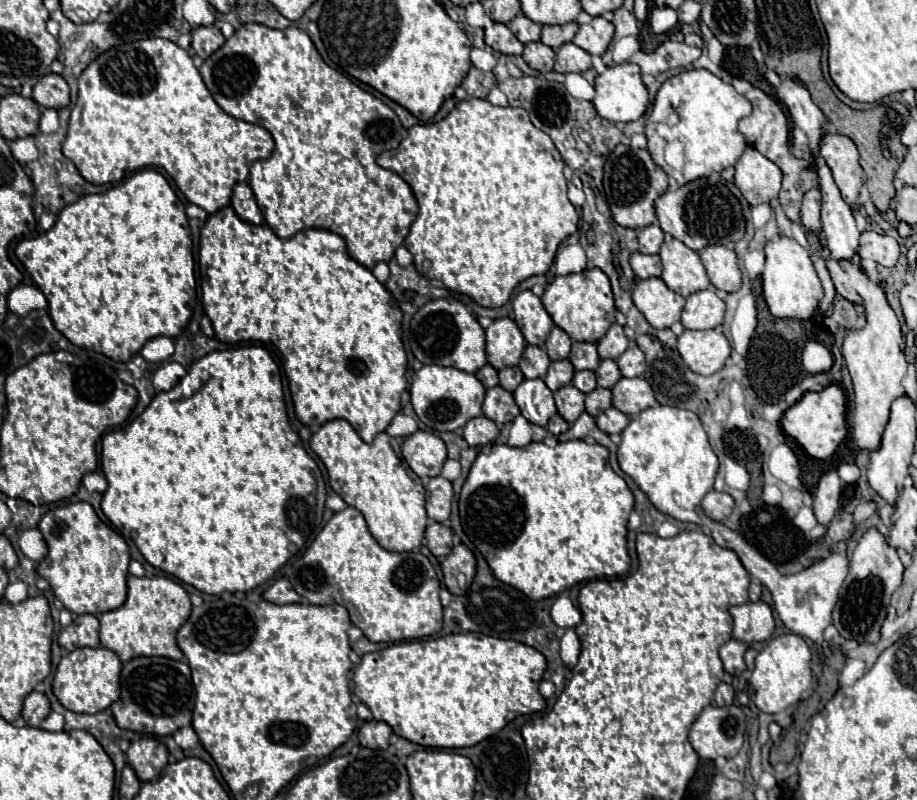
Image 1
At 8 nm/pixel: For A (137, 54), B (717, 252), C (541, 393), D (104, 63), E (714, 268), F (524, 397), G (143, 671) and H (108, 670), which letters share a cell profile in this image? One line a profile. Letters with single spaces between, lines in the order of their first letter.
A D
B E
C F
G
H

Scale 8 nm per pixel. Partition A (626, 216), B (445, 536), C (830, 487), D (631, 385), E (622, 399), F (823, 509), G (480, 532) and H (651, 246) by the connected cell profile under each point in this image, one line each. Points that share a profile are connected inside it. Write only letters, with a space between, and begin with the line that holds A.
A
B
C F
D E
G
H

